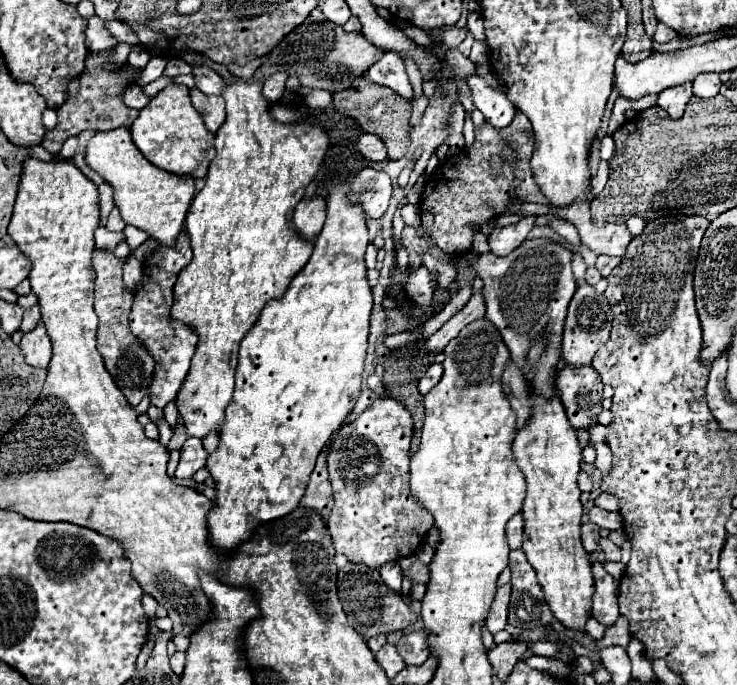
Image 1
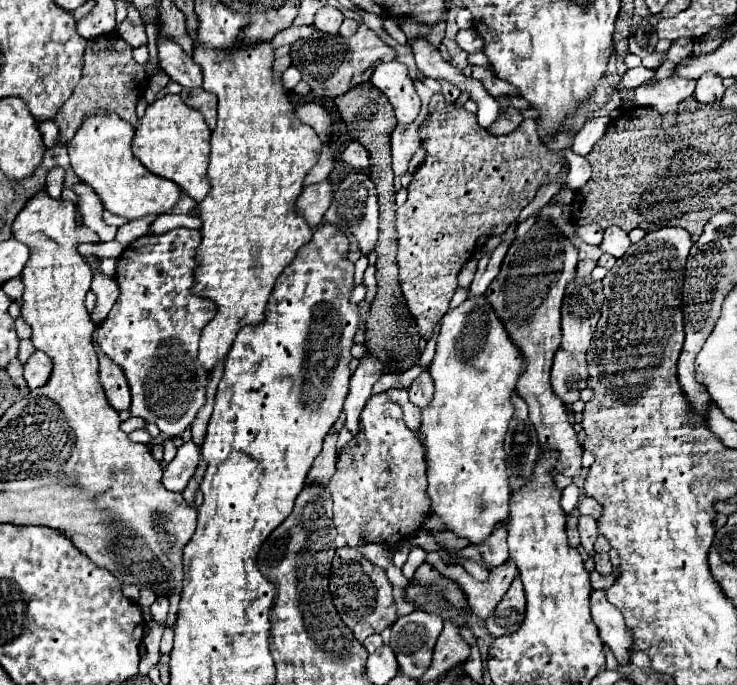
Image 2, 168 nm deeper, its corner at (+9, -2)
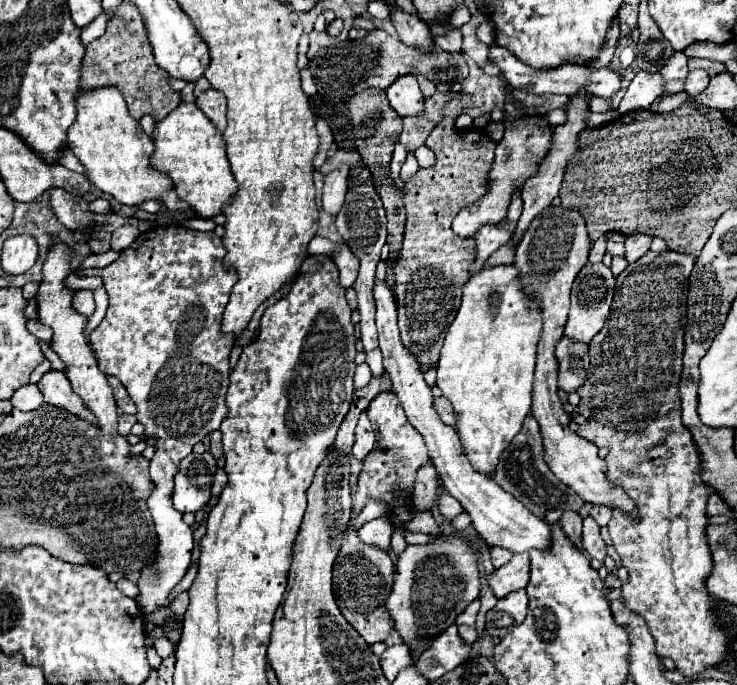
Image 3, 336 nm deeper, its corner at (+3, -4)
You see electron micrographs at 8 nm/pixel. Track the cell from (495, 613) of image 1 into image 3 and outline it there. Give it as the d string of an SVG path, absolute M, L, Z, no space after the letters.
M520 553L520 555L514 555L510 563L496 569L492 575L488 575L488 585L490 585L492 593L500 599L500 597L508 595L510 591L518 591L518 589L526 587L528 575L530 575L528 555Z

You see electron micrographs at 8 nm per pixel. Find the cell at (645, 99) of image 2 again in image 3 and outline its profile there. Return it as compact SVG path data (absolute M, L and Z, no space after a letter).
M694 69L686 77L686 93L688 95L700 95L708 87L710 75L704 69Z

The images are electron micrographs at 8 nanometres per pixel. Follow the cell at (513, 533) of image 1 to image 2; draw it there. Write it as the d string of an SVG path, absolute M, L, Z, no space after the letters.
M498 527L492 531L492 535L482 543L482 549L480 555L484 559L484 563L488 567L498 567L502 563L506 563L508 559L508 543L506 543L506 529L504 527Z

